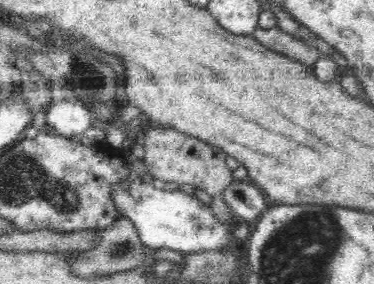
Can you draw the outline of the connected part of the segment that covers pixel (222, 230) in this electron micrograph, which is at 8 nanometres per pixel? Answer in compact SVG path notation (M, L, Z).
M139 177L133 181L131 178L120 181L113 188L111 197L120 216L134 222L142 243L155 250L164 248L182 254L220 251L228 247L234 237L233 231L227 230L227 224L218 220L210 206L202 204L194 194L180 190L171 193L159 184L144 183Z

